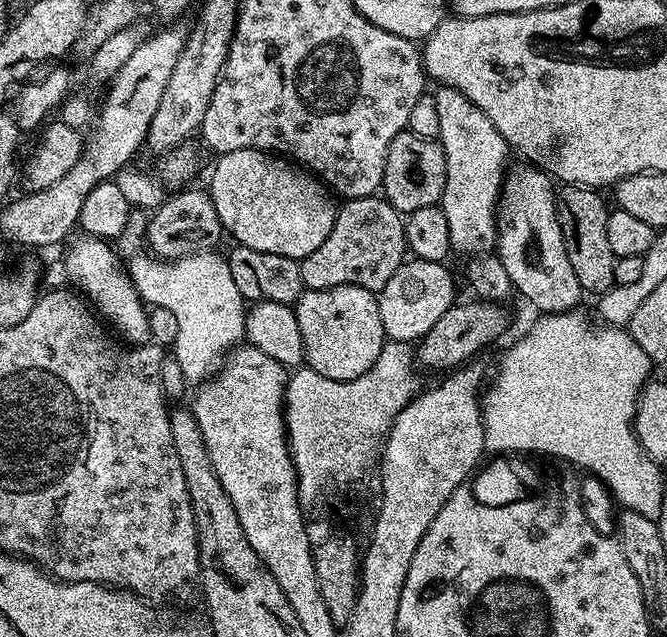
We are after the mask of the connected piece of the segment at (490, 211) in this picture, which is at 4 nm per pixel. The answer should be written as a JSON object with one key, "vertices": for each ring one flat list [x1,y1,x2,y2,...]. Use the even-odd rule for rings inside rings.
{"vertices":[[440,86,435,90,440,123,438,139,446,154,446,186,439,207,446,214,446,222,450,222,450,242,457,253,488,254,496,247,496,214,510,149,494,122,470,98,453,88]]}

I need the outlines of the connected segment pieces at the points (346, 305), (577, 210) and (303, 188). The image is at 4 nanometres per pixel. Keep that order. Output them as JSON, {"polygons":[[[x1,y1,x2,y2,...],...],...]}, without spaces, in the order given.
{"polygons":[[[336,286,326,290,307,289,301,294,295,305,298,328,302,330,304,358,307,367,314,369,322,378,350,381,366,374,378,362,378,354,382,354,386,337,382,326,382,314,378,314,377,293,366,290,362,286]],[[569,184,559,189,556,198,558,222,562,226,566,254,570,254,570,267,574,270,574,278,578,278,585,293,593,292,593,294,608,292,616,283,614,266,617,256,614,250,610,250,610,242,606,238,606,218,610,204,600,196,603,195,595,188]],[[253,148,230,150,215,159,212,181,206,184,206,188,211,193,223,231,228,236,232,235,237,245,301,261,306,254,314,254,314,250,326,242,326,234,330,234,330,226,334,226,338,204,333,193,311,172,279,154]]]}

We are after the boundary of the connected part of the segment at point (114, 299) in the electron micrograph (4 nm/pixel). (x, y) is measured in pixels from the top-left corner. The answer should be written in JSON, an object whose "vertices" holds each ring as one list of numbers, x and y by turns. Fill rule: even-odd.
{"vertices":[[95,238,80,239,84,240,78,241,69,250,68,257,64,260,64,268,68,271,69,278,77,284,75,287,85,297,87,297,86,295,89,296,87,299,90,301,91,307,117,333,120,331,121,334,119,333,119,335,129,345,139,346,149,343,149,309,146,307,144,301,140,299,136,287,132,285,132,277,129,276,127,267,123,263,120,265,120,260,116,257,115,250,112,249,113,245,107,240,97,240]]}

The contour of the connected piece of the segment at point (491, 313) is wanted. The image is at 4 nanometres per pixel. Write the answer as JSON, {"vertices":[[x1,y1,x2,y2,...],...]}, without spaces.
{"vertices":[[472,298,469,304,453,304,450,310,446,310,446,314,442,314,442,318,438,318,438,322,434,322,424,339,419,341,419,359,424,359,430,367,437,368,442,373,469,363,487,344,494,343,507,330,508,312,504,307,503,303,479,298]]}

